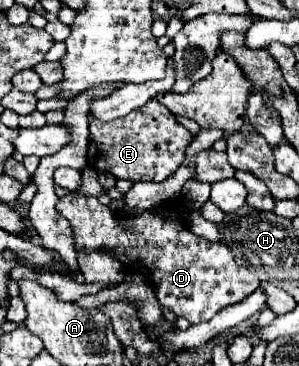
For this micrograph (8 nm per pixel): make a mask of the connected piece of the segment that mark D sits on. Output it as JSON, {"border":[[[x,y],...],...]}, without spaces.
{"border":[[[74,192],[60,198],[56,210],[70,222],[76,250],[110,252],[126,270],[142,274],[148,282],[152,282],[160,304],[176,316],[186,318],[190,324],[210,320],[216,312],[242,302],[260,286],[260,280],[250,270],[234,262],[226,244],[200,238],[192,234],[184,222],[166,218],[170,212],[168,204],[154,206],[152,210],[130,218],[112,214],[112,210],[100,204],[94,196]]]}

